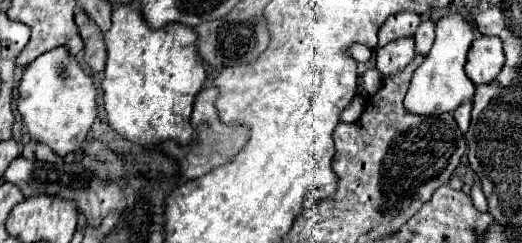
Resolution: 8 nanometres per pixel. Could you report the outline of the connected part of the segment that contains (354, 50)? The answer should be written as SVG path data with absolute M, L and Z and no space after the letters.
M352 44L348 48L348 56L352 56L356 62L368 62L372 56L372 50L368 46L362 46L362 44Z

